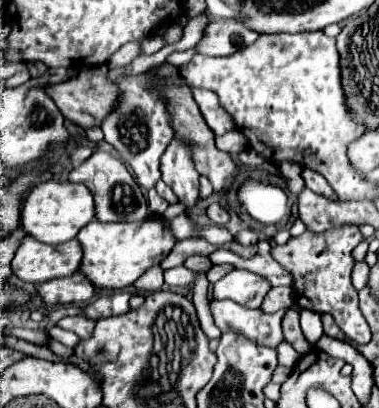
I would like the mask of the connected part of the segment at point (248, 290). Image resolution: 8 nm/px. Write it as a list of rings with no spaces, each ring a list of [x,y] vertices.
[[[236,268],[214,284],[212,296],[214,300],[228,298],[246,308],[260,308],[268,290],[270,290],[270,282],[266,278],[254,272]]]

